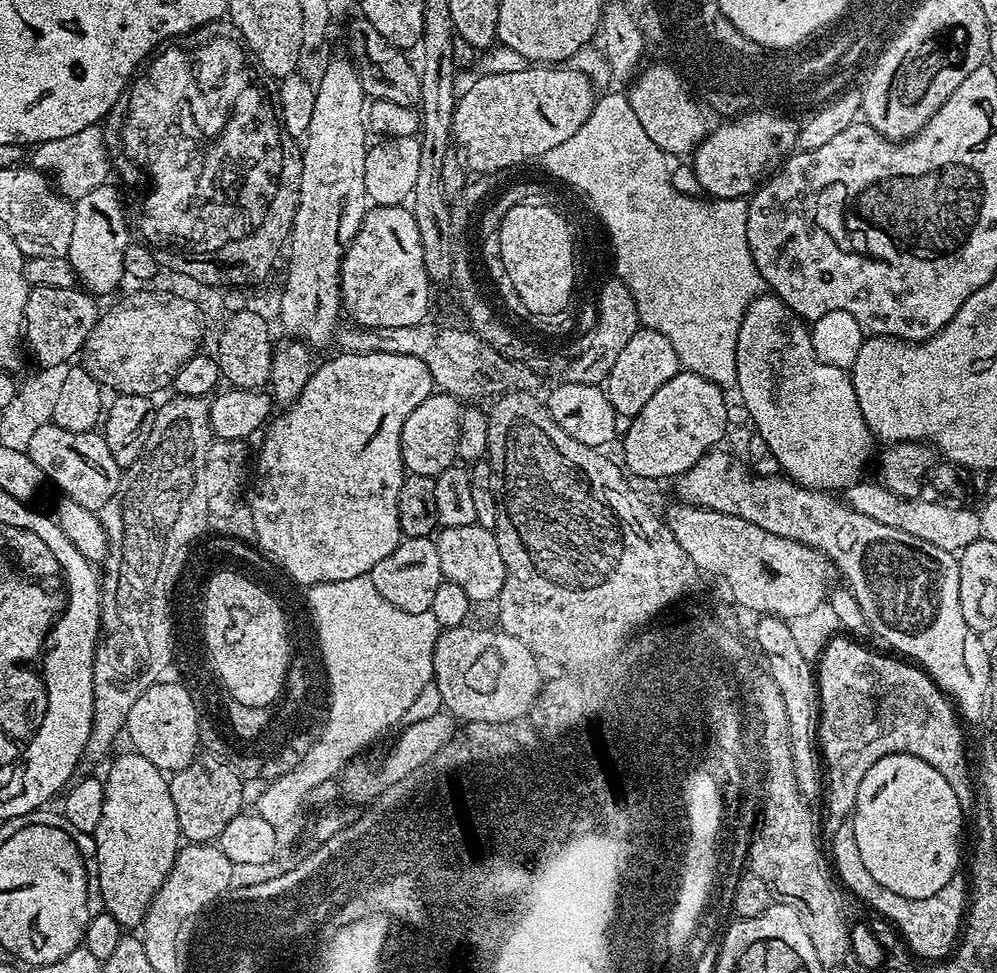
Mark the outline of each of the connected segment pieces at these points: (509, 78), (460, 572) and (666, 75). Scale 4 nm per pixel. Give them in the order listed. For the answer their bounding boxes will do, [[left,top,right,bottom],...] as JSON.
[[453,66,589,168],[434,522,508,602],[626,68,706,157]]

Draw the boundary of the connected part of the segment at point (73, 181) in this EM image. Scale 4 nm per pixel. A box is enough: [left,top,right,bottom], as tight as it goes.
[30,124,110,202]

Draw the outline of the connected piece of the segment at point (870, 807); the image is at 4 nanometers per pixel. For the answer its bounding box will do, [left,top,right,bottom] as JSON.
[850,753,964,900]

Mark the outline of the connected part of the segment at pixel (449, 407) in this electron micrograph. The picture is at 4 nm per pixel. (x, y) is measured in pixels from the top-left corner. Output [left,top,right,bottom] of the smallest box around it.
[402,391,462,478]

